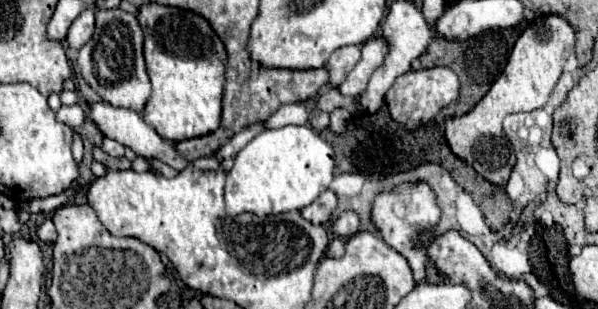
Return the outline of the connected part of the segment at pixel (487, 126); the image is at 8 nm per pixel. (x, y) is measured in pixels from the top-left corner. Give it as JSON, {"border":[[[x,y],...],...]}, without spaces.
{"border":[[[543,16],[535,20],[515,42],[509,62],[501,76],[495,80],[491,90],[463,116],[453,116],[445,120],[445,138],[455,156],[473,166],[485,180],[497,186],[505,186],[509,172],[515,164],[515,156],[509,146],[505,146],[501,122],[505,116],[515,112],[531,112],[543,108],[555,88],[563,64],[575,48],[575,32],[569,22],[561,16]]]}

